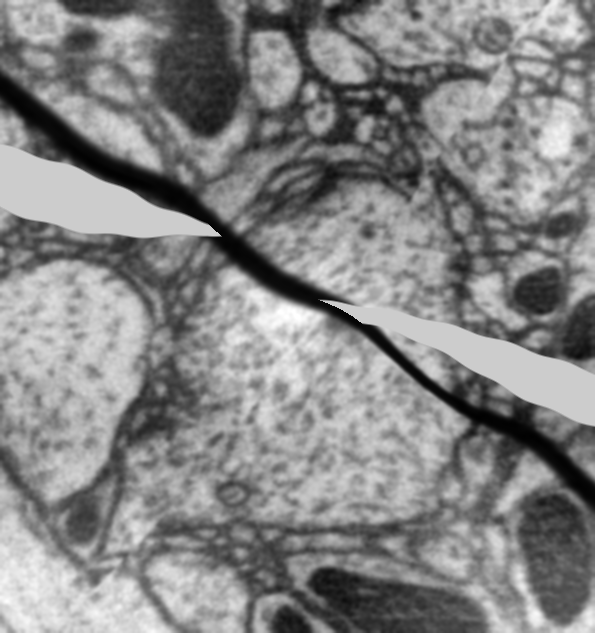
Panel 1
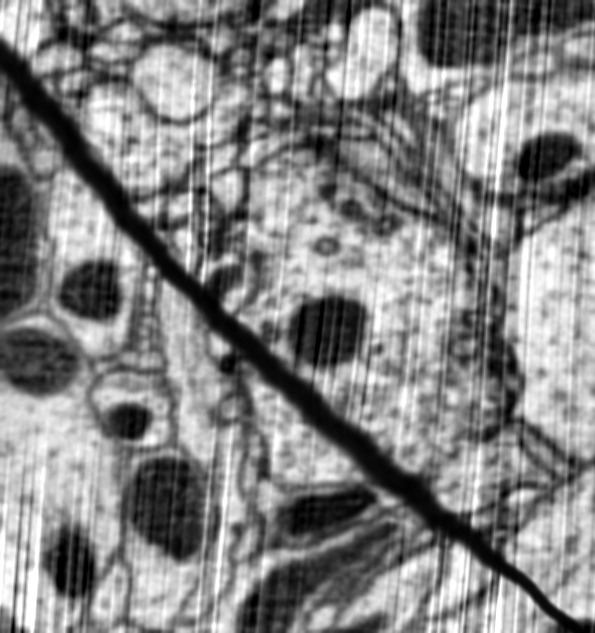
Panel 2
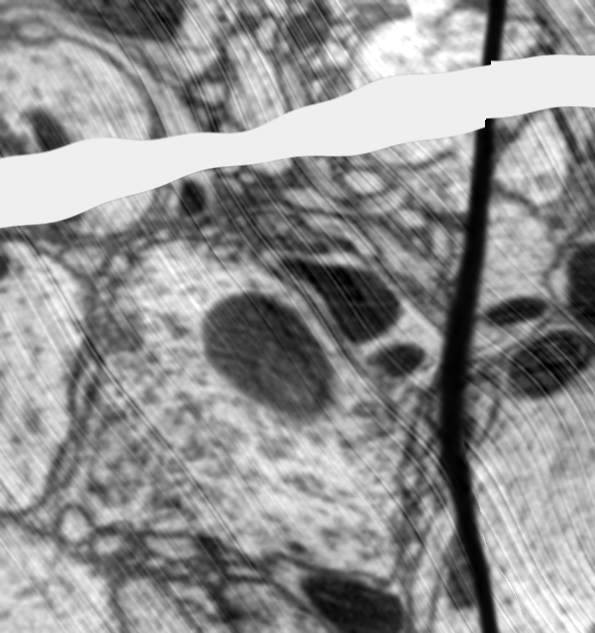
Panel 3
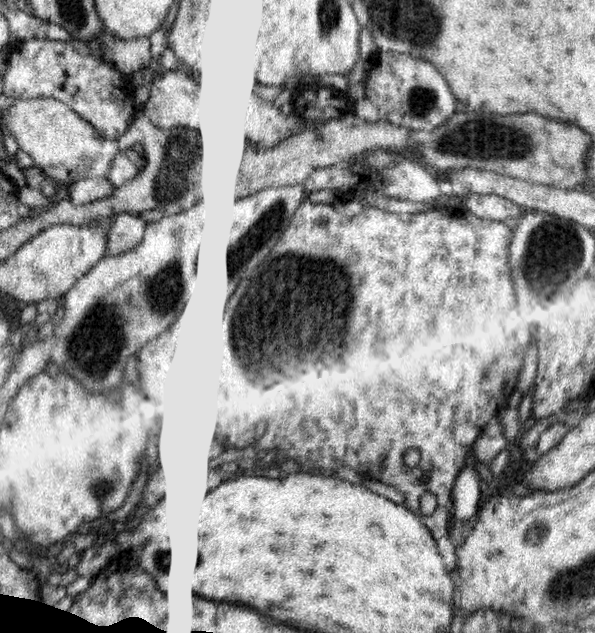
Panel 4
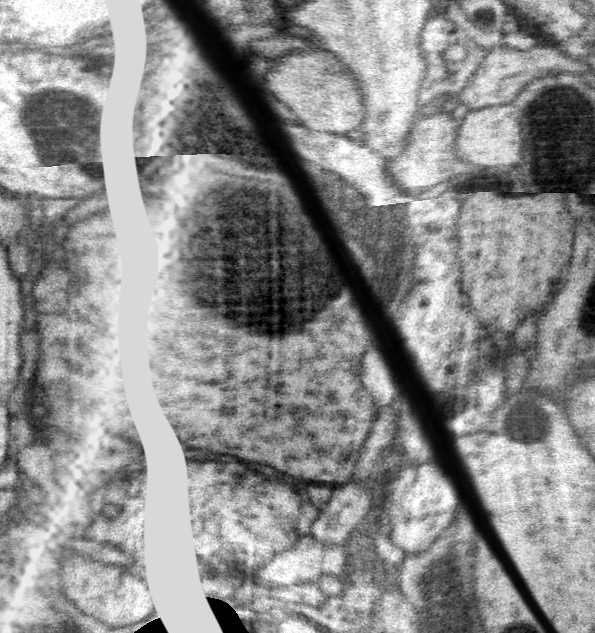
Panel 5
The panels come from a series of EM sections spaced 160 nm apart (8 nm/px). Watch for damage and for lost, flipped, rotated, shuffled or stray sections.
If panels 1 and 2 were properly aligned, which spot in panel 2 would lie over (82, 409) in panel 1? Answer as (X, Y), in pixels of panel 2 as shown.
(569, 359)

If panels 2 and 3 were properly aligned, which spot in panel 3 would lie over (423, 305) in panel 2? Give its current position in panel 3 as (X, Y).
(159, 314)

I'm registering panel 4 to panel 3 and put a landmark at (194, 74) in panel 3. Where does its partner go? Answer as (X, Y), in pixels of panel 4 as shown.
(0, 344)

